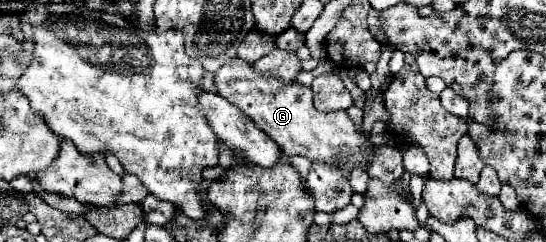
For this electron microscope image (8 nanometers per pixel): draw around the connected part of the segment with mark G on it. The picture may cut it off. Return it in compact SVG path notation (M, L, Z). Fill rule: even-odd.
M234 57L228 59L214 77L216 91L234 103L240 111L244 111L266 135L270 135L284 155L304 155L310 161L324 163L340 163L346 157L348 167L368 165L368 157L374 147L364 137L362 129L352 123L346 111L320 113L314 109L314 93L310 87L300 83L286 83L278 77L268 77L268 73L258 73L252 63Z

